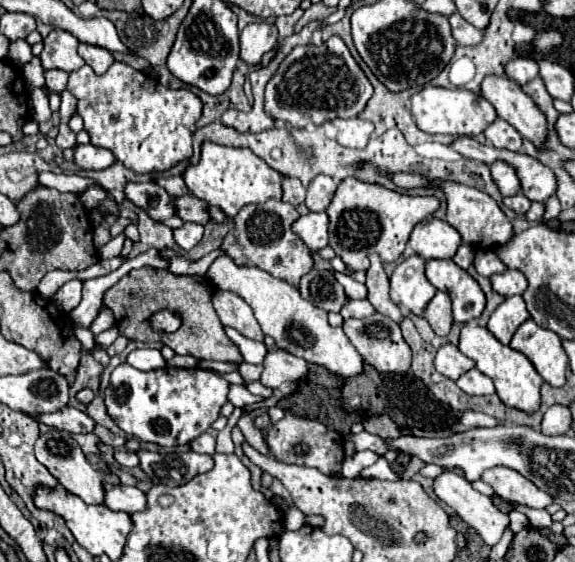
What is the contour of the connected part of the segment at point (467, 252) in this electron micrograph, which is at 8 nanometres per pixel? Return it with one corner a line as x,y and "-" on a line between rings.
463,243
461,247
459,247
459,251
457,251
457,255
455,255
455,259
453,259
461,269
467,269
473,261
475,261
475,253
473,253
473,247
471,245
467,245
467,243

